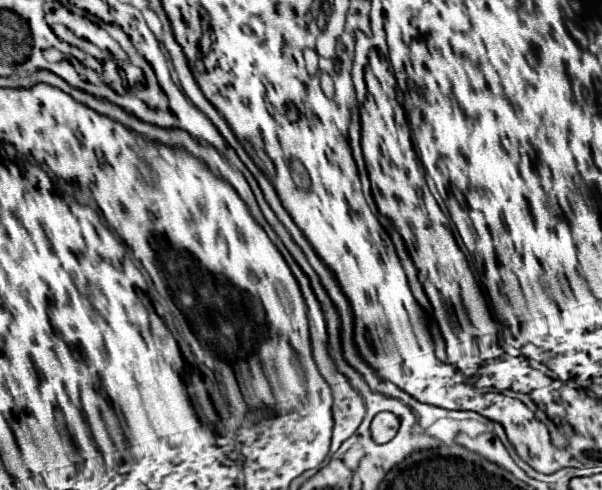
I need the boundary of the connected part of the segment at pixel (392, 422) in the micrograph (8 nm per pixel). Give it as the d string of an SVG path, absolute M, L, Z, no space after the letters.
M382 411L372 419L372 425L370 425L372 439L376 443L388 443L396 435L398 427L400 427L400 417L396 417L390 411Z

